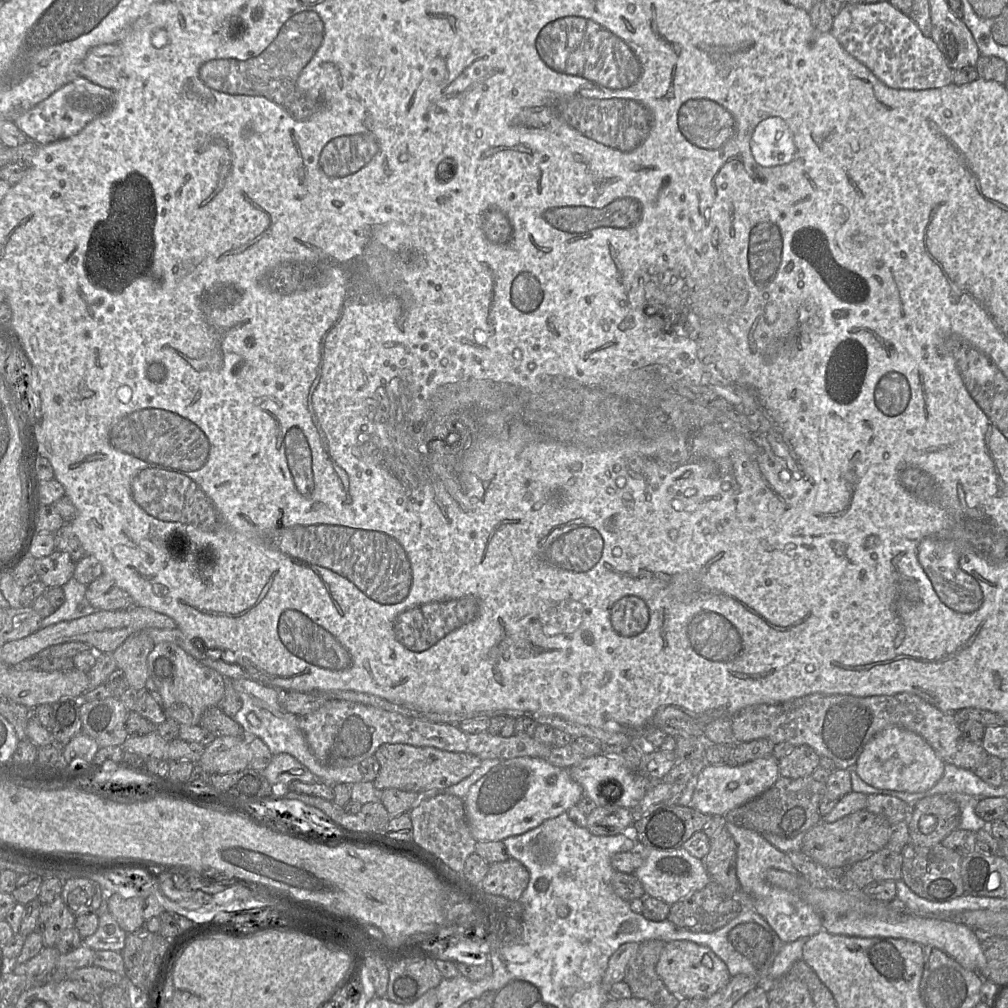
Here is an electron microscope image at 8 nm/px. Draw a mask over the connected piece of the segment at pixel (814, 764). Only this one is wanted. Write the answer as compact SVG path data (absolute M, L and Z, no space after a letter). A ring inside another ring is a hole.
M800 745L795 746L778 763L780 776L796 779L812 775L819 766L820 756L810 746Z

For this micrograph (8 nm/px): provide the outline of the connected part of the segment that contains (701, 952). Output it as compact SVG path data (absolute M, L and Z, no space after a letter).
M688 940L665 944L656 964L656 973L666 988L679 998L708 999L731 979L727 965L709 948Z

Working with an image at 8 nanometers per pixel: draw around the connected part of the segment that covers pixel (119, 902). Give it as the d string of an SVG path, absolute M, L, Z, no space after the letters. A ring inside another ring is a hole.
M118 893L107 894L108 911L126 933L132 933L144 926L144 899L124 898Z

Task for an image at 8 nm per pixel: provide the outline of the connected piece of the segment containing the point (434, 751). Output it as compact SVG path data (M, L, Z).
M399 743L382 744L374 755L379 762L379 774L373 784L378 790L396 788L416 792L421 795L421 799L432 797L457 784L479 767L482 761L478 756L470 753L449 752L435 747L417 747Z

